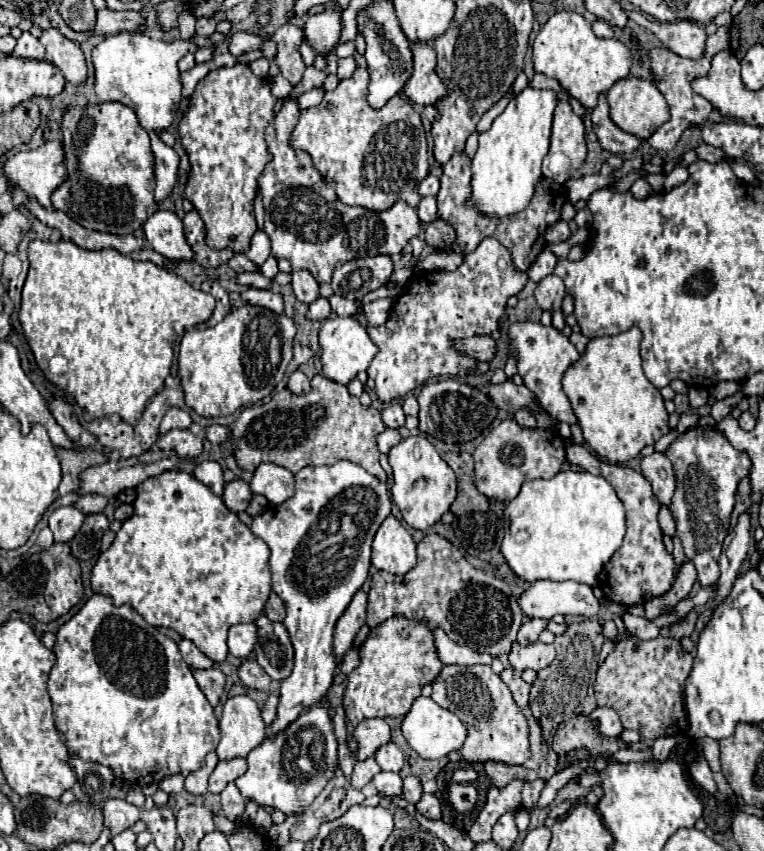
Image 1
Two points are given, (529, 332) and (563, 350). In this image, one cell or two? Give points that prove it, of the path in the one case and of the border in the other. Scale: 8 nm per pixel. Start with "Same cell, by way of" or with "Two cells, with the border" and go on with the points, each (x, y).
Same cell, by way of (540, 337), (551, 351)

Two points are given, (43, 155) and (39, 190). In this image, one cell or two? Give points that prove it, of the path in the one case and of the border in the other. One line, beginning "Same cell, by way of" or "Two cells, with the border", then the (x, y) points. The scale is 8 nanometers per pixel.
Same cell, by way of (40, 173)

